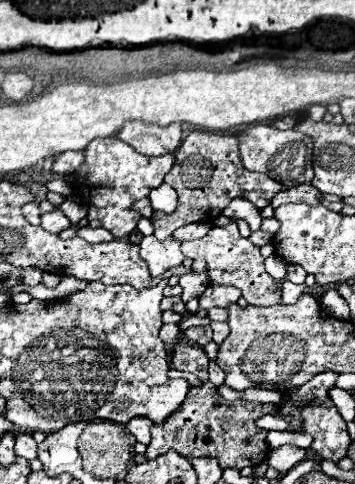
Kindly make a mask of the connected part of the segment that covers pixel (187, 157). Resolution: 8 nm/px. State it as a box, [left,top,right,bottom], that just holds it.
[152,131,286,241]

